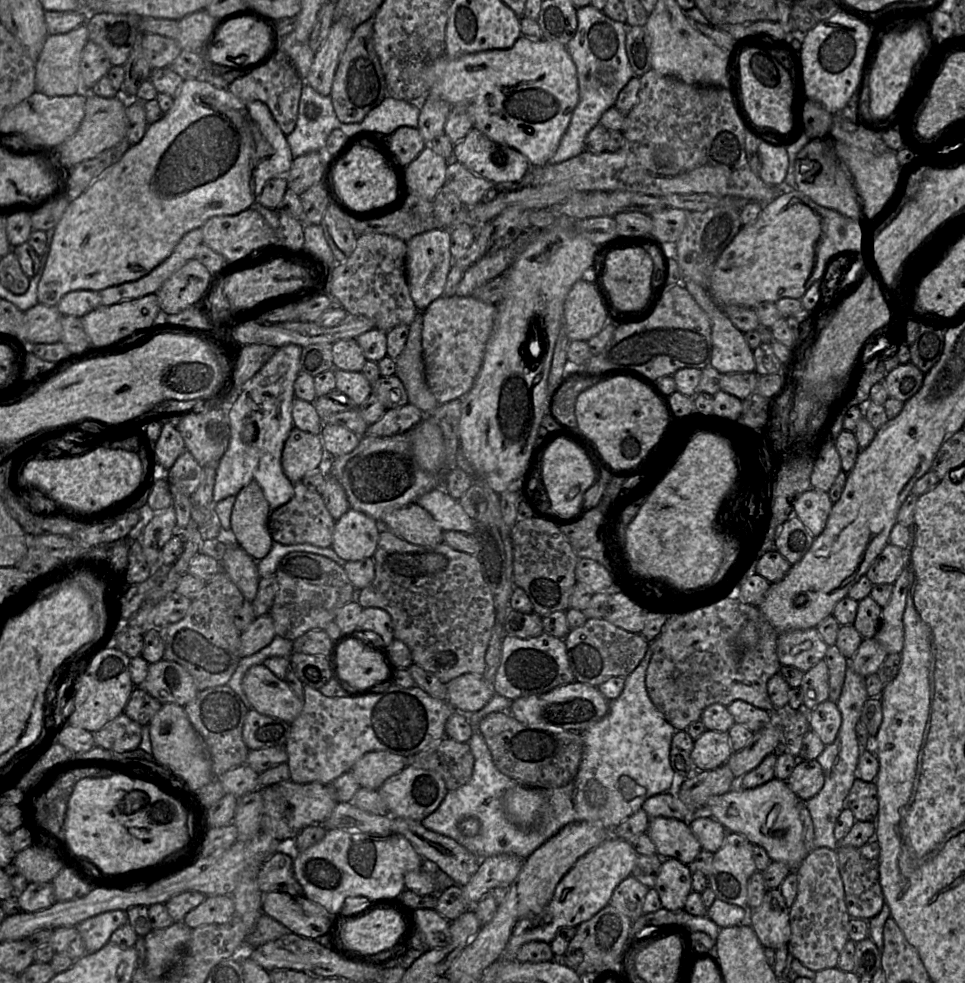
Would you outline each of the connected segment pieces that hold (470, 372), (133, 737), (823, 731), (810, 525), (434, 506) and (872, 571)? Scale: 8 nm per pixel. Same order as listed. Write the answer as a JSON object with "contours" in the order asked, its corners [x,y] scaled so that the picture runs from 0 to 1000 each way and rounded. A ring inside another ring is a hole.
{"contours":[[[[457,301],[438,317],[437,354],[441,389],[456,411],[478,405],[497,376],[515,311],[489,301]]],[[[126,725],[96,746],[98,759],[120,765],[142,762],[146,755],[146,742],[145,737]]],[[[858,711],[836,724],[840,743],[849,749],[855,758],[863,756],[873,734],[867,716]]],[[[840,496],[833,501],[823,512],[823,524],[826,525],[846,547],[854,539],[862,518],[858,501]]],[[[459,495],[437,504],[432,512],[450,526],[459,540],[492,543],[491,529],[483,523],[476,510],[469,508]]],[[[919,552],[896,586],[904,594],[925,594],[934,581],[939,578],[939,561]]]]}

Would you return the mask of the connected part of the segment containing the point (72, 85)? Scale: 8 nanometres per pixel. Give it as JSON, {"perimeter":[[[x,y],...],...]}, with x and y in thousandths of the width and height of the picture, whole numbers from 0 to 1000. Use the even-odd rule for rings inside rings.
{"perimeter":[[[89,24],[63,35],[50,36],[46,42],[37,65],[36,91],[51,99],[75,98],[93,95],[84,83],[84,54],[92,42],[92,31]]]}

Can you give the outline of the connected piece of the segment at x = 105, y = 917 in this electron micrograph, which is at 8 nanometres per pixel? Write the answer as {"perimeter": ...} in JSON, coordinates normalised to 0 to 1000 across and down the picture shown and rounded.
{"perimeter":[[[130,926],[111,927],[88,935],[79,941],[90,969],[104,966],[114,956],[116,949],[133,939],[133,931]]]}

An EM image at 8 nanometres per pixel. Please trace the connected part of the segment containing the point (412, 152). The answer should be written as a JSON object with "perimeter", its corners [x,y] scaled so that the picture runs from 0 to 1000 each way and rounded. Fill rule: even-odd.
{"perimeter":[[[417,128],[403,138],[403,152],[411,159],[420,173],[441,148],[433,130]]]}

